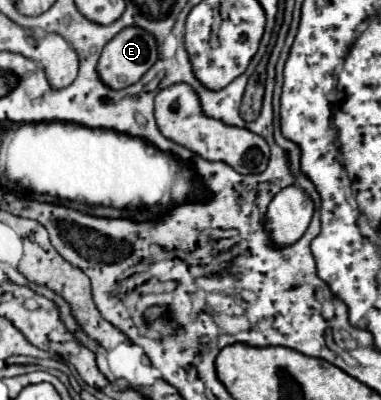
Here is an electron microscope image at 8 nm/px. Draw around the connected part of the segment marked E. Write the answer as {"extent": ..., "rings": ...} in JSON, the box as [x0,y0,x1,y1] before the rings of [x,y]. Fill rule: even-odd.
{"extent":[97,27,159,89],"rings":[[[125,27],[103,47],[97,71],[103,79],[103,83],[109,85],[111,89],[125,89],[129,85],[137,83],[155,65],[157,59],[159,59],[159,51],[157,51],[155,37],[147,31],[143,31],[141,27]]]}

